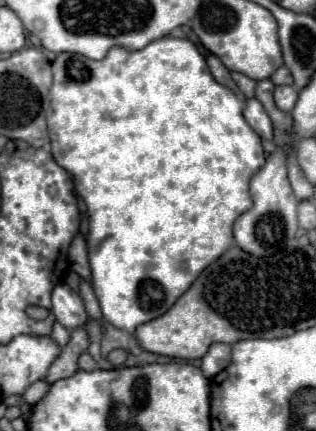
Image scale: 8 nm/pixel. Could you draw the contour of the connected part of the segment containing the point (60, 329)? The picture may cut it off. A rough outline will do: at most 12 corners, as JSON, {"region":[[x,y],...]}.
{"region":[[54,322],[50,336],[58,346],[66,346],[70,332],[62,324]]}

